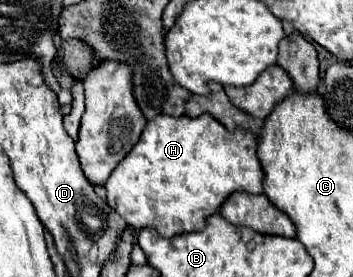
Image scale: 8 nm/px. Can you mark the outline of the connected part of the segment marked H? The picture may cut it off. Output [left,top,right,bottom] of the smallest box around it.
[106,114,296,238]

